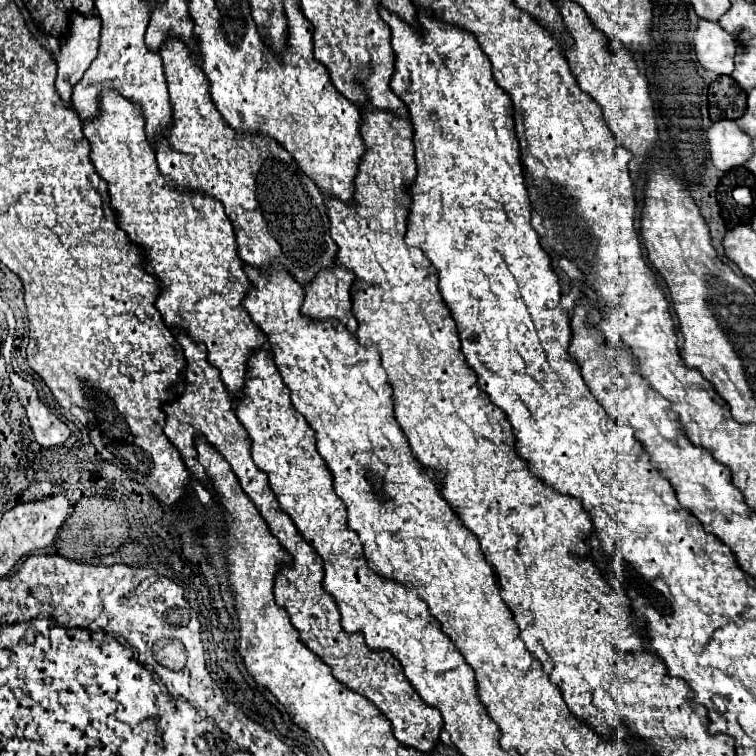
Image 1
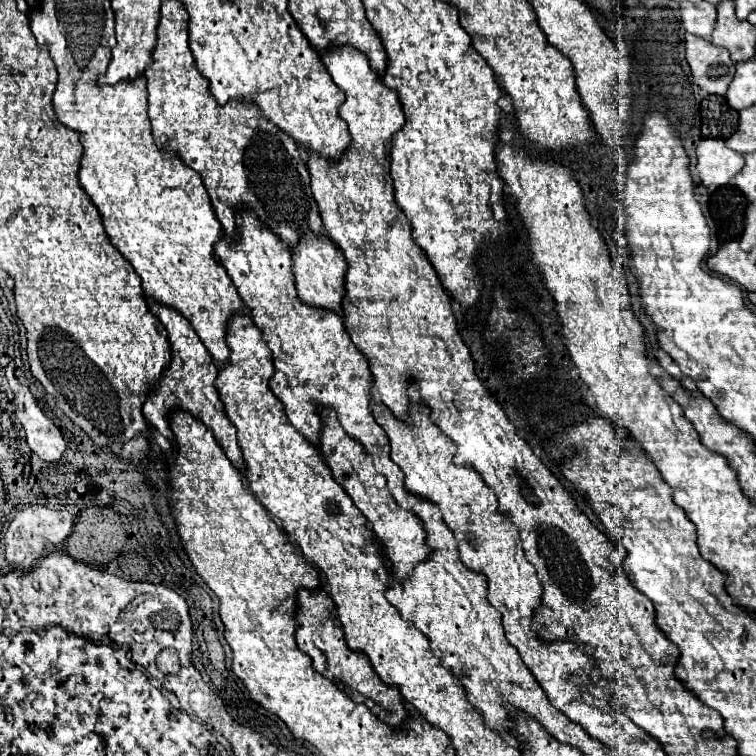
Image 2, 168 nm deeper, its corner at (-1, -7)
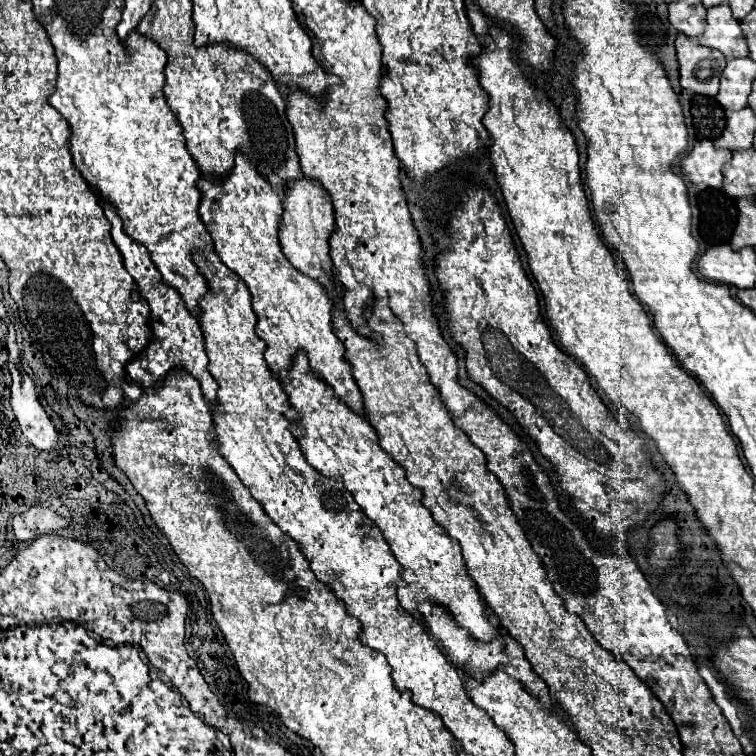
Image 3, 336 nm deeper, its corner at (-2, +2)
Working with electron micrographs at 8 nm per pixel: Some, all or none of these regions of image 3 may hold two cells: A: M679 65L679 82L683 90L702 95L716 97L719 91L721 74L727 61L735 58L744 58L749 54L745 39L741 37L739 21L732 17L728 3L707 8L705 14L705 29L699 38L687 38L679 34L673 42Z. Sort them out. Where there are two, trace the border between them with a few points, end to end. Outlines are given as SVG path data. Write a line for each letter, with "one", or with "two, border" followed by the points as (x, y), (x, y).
A: two, border (697, 39), (701, 45), (717, 49), (727, 60)

